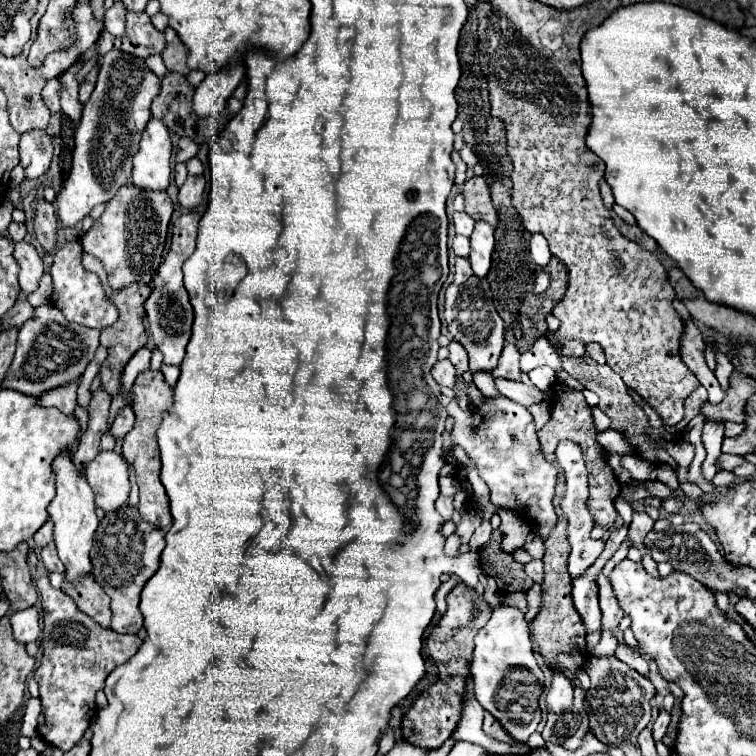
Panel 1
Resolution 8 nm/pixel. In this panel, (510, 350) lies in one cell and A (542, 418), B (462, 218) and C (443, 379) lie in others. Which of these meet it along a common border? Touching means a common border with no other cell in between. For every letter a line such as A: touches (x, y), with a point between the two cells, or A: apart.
A: apart
B: apart
C: apart

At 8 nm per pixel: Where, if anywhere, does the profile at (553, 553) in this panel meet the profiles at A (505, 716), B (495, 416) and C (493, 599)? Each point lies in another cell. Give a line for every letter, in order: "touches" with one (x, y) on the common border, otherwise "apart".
A: touches (530, 633)
B: touches (554, 511)
C: apart

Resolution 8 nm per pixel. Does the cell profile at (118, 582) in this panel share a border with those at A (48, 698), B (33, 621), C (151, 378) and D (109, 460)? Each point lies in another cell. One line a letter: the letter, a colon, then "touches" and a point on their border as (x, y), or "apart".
A: touches (122, 632)
B: apart
C: touches (148, 522)
D: touches (116, 509)

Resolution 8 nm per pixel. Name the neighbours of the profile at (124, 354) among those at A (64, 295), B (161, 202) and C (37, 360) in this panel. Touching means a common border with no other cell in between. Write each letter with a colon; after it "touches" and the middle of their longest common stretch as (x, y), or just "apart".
A: touches (103, 290)
B: touches (106, 274)
C: touches (99, 337)

